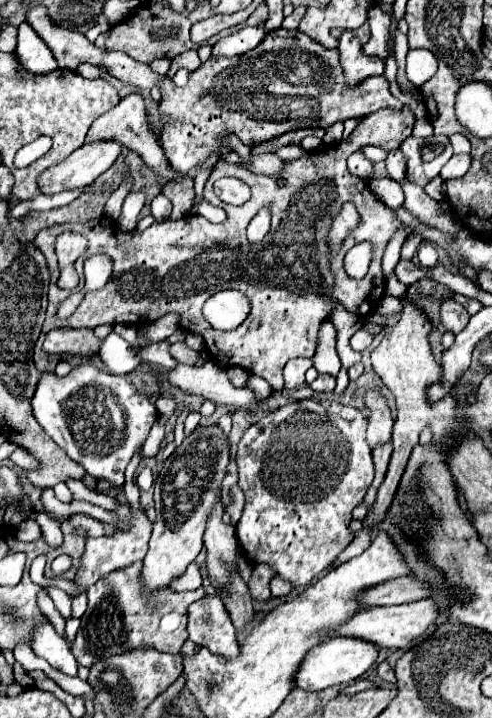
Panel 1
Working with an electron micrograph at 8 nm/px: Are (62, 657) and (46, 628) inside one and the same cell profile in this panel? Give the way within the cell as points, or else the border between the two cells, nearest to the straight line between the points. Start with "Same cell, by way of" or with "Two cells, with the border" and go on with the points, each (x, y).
Same cell, by way of (52, 643)

